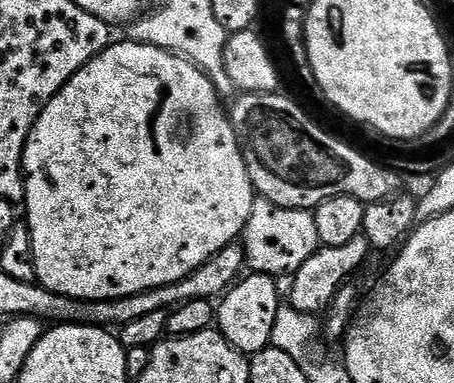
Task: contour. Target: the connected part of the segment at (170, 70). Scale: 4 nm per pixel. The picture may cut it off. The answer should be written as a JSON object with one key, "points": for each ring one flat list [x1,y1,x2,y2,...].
{"points":[[124,39,118,43,110,43,109,46,101,52,98,57,92,57,83,68,75,73,62,89,53,96,51,103,47,103,45,110,39,115,39,119,35,123,35,127,31,131,31,135,25,144,25,200,23,208,25,208,24,216,29,222,29,230,31,231,31,243,35,247,35,271,37,272,36,284,41,285,45,289,50,289,52,293,58,293,64,297,74,297,77,301,110,301,111,299,119,299,120,297,130,297,136,293,142,293,148,289,155,287,163,287,167,283,175,283,179,279,183,279,187,275,191,275,203,263,207,263,219,251,223,251,223,247,234,244,244,234,245,224,249,221,251,215,251,207,255,200,255,190,251,183,251,175,247,171,247,163,241,154,241,144,237,142,237,136,233,130,233,125,229,122,229,115,226,106,223,104,223,98,218,93,217,88,213,85,213,80,202,71,198,65,193,65,187,58,179,53,172,53,166,49,159,47,151,47,144,45,132,39]]}

